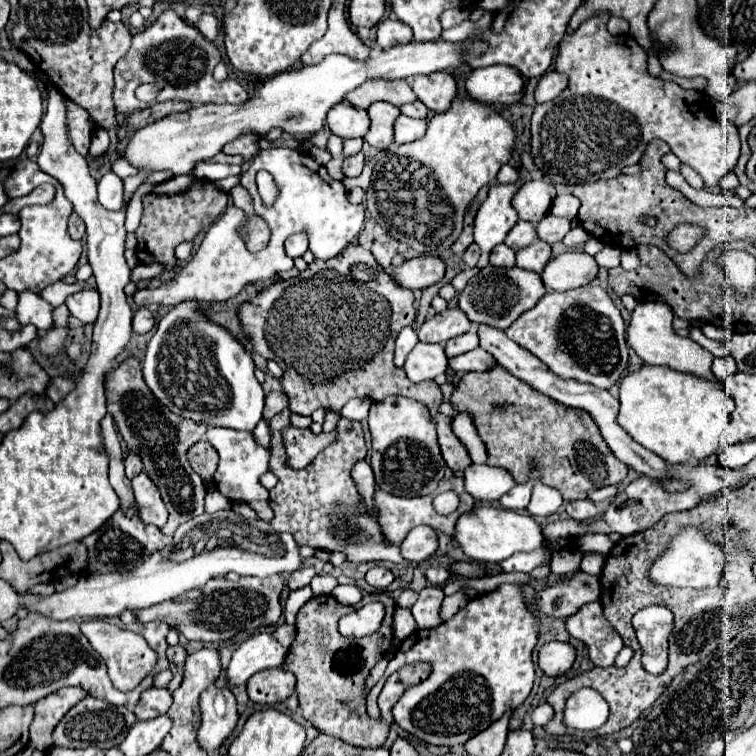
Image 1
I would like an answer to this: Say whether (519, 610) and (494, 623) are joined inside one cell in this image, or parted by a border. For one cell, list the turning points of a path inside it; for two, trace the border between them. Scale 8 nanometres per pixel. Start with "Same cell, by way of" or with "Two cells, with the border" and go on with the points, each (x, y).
Same cell, by way of (507, 618)

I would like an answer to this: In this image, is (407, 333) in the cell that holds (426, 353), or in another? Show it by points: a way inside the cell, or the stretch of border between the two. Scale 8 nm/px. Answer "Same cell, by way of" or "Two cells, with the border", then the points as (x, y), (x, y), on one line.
Two cells, with the border (403, 369), (404, 362), (406, 361), (408, 354), (412, 351), (412, 348), (416, 347), (416, 344), (419, 341)

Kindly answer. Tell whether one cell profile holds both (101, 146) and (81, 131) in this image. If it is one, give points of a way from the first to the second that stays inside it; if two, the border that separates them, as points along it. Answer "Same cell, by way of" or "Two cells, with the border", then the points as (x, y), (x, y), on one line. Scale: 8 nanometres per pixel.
Two cells, with the border (89, 154), (91, 139), (93, 138), (95, 128)

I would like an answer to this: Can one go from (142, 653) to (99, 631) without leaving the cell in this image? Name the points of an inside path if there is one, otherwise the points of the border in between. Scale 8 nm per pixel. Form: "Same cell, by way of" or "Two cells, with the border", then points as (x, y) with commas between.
Same cell, by way of (119, 642)

